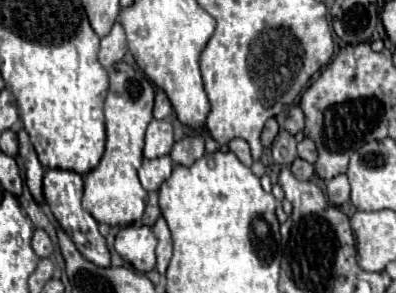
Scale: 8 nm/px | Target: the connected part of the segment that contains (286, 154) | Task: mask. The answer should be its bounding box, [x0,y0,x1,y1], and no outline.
[273,130,297,166]

